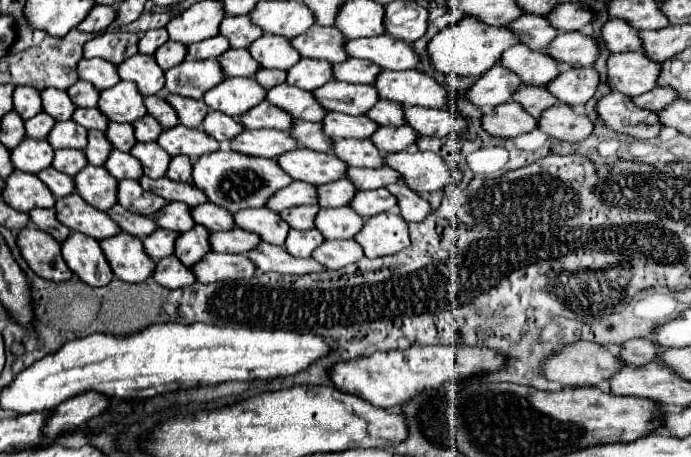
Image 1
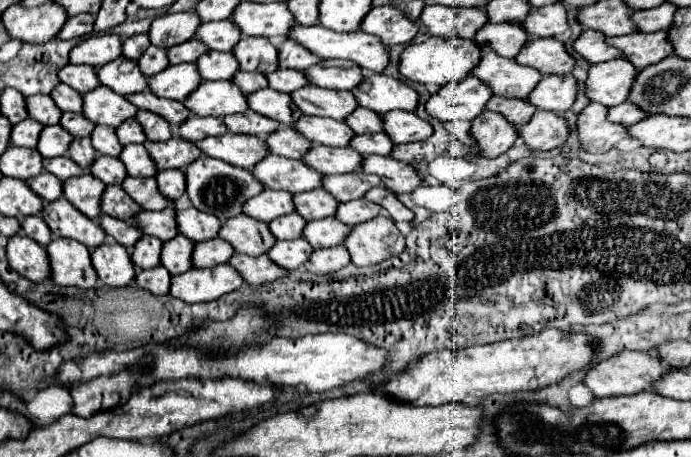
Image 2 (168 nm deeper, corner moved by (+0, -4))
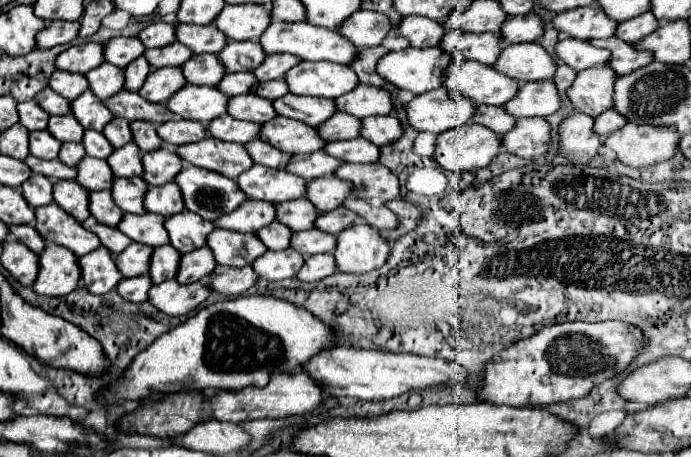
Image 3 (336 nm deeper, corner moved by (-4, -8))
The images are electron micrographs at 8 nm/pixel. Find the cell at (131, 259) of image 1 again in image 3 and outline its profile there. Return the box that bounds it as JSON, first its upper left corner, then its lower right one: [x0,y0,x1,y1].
[78,247,122,295]

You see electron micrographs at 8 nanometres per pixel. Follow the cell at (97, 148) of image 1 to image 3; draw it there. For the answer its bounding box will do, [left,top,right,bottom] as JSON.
[60,143,86,167]

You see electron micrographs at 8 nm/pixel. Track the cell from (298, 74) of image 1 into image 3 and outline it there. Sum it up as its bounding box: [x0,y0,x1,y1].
[256,79,288,101]

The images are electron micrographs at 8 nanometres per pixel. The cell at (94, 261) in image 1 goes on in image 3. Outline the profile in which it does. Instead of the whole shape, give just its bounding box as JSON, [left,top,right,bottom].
[34,243,80,297]

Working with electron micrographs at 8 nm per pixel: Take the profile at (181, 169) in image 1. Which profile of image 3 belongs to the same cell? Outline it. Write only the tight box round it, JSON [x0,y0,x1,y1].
[144,181,184,217]

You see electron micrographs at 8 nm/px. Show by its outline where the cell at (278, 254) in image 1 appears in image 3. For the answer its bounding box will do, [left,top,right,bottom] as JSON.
[210,265,258,295]

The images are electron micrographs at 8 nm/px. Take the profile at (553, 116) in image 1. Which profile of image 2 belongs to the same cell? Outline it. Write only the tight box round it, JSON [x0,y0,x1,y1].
[520,111,568,151]

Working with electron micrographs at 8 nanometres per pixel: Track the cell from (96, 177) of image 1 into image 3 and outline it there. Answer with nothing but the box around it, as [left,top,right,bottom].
[54,181,90,223]

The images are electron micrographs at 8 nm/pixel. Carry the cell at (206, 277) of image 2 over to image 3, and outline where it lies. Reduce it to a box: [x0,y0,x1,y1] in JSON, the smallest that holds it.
[150,279,212,315]

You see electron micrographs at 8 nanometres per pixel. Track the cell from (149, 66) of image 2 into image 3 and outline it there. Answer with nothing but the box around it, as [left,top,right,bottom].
[124,55,150,91]

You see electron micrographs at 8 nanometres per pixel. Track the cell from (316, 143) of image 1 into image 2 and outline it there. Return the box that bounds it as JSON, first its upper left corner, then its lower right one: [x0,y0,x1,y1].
[264,125,310,159]

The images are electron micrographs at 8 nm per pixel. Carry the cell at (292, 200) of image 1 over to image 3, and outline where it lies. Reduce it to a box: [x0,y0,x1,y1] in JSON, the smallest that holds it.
[216,201,276,233]

